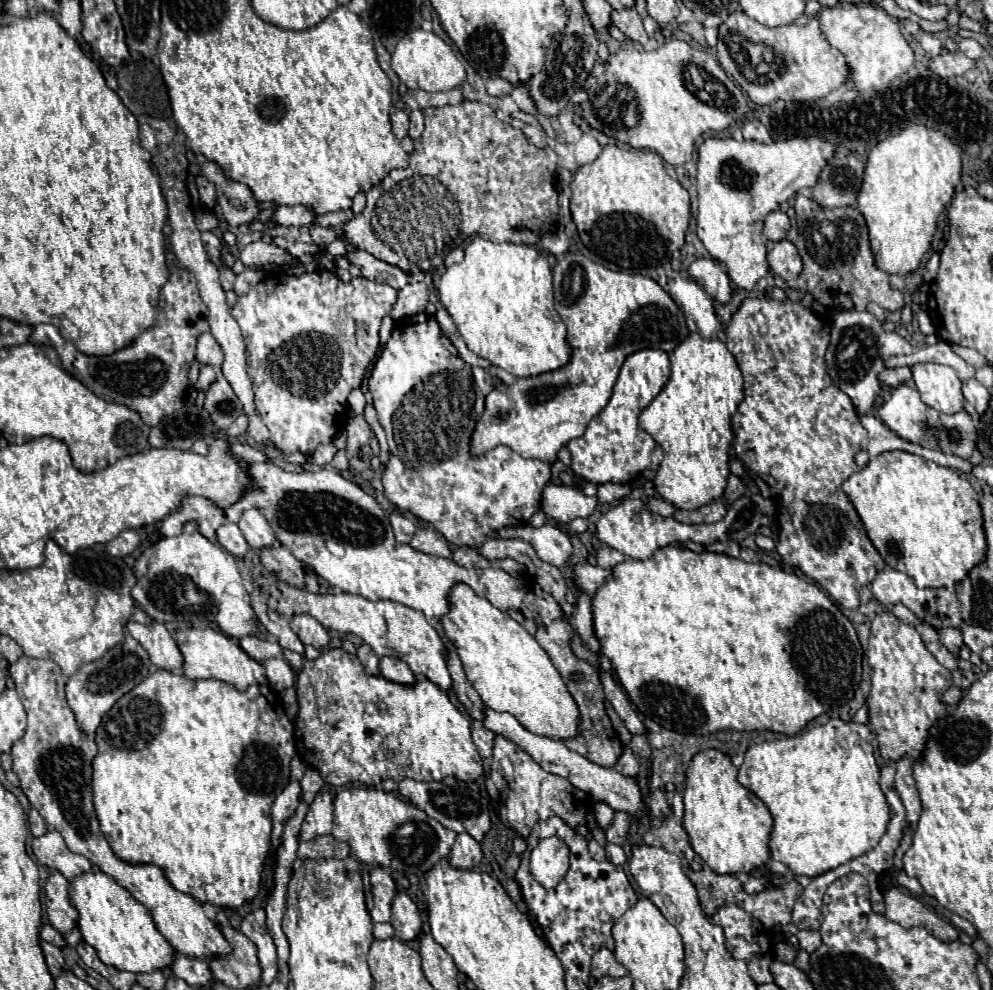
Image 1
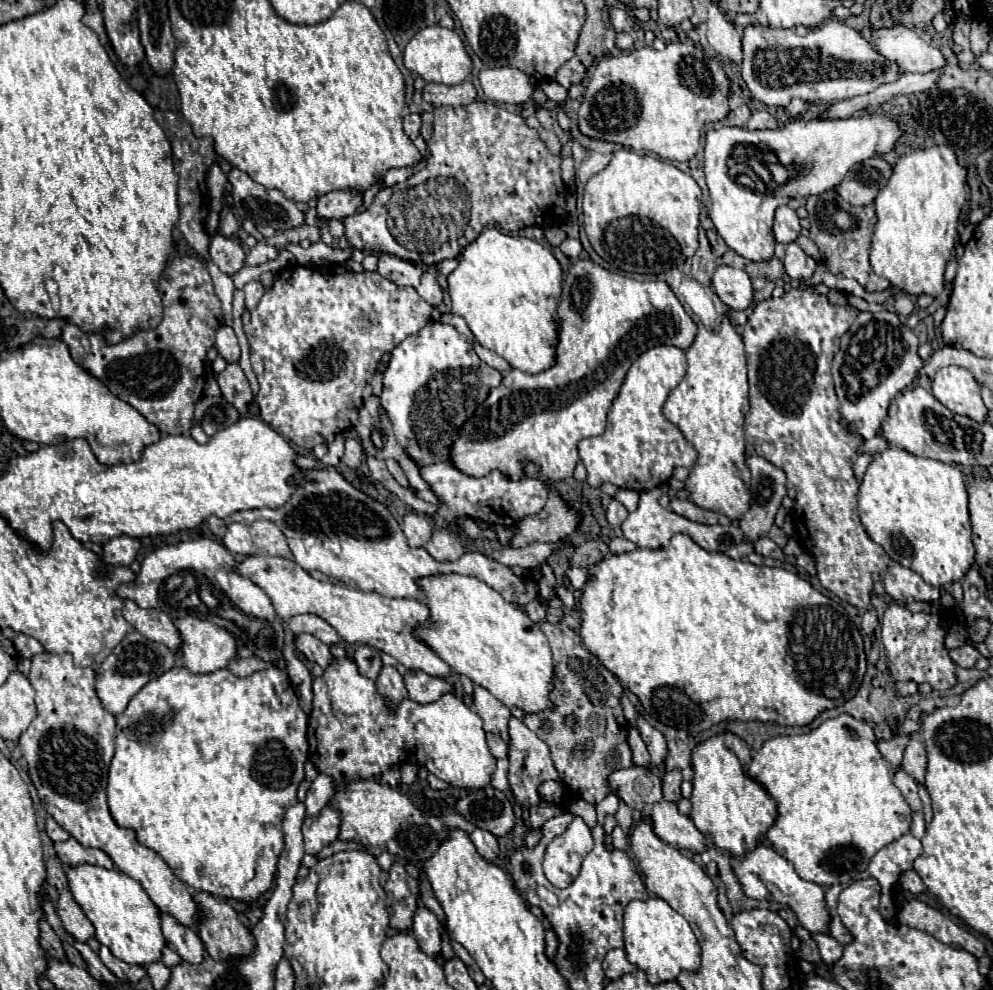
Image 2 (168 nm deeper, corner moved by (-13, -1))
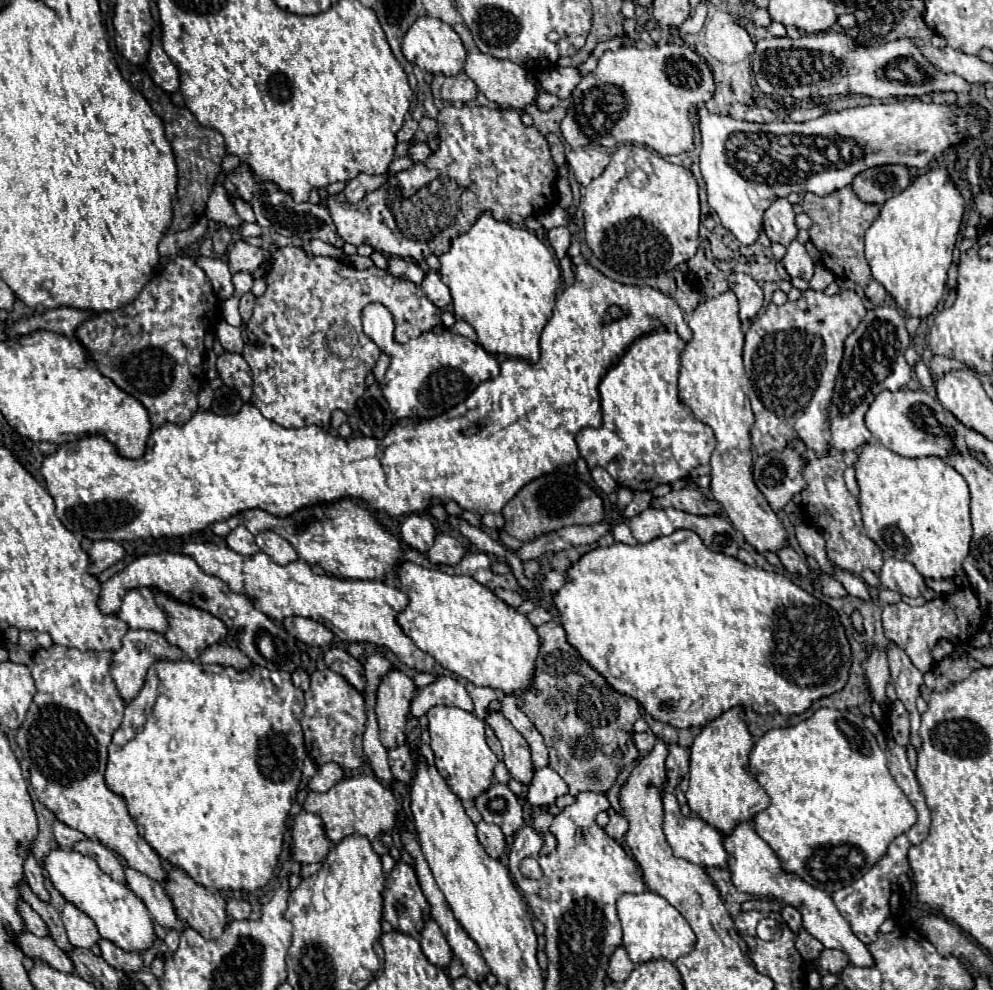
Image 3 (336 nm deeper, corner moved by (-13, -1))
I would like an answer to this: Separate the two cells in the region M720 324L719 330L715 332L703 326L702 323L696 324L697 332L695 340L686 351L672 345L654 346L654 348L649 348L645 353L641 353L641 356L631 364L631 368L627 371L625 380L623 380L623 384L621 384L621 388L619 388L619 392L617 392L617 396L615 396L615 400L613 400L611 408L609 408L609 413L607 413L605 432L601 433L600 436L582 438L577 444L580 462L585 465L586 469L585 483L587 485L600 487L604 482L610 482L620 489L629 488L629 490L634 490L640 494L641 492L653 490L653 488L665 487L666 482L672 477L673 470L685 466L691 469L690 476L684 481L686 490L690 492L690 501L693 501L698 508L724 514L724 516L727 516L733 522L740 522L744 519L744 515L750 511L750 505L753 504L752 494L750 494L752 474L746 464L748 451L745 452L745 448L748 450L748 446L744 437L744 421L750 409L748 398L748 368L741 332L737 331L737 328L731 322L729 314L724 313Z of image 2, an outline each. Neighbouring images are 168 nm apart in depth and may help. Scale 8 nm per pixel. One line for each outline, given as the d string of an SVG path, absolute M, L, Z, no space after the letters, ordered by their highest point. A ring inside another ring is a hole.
M724 313L719 330L709 330L698 323L695 340L686 350L687 373L671 390L663 414L693 444L698 457L691 474L684 481L690 501L698 508L724 514L740 522L753 504L750 494L751 471L746 464L748 451L744 421L749 413L748 368L741 332Z
M672 345L649 348L631 364L625 380L607 413L605 432L600 436L582 438L577 444L580 462L585 465L589 486L604 482L640 494L653 488L663 488L678 467L692 469L698 453L685 439L681 430L663 414L663 405L687 373L686 351Z

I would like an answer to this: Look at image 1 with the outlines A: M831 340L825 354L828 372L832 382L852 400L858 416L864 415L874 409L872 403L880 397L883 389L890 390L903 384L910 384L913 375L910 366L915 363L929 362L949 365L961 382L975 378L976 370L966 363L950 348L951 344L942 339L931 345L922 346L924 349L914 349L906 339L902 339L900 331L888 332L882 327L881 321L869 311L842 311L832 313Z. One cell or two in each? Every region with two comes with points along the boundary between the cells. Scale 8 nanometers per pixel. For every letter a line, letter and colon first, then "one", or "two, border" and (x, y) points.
A: two, border (909, 366), (884, 368), (878, 374), (878, 380), (882, 389)

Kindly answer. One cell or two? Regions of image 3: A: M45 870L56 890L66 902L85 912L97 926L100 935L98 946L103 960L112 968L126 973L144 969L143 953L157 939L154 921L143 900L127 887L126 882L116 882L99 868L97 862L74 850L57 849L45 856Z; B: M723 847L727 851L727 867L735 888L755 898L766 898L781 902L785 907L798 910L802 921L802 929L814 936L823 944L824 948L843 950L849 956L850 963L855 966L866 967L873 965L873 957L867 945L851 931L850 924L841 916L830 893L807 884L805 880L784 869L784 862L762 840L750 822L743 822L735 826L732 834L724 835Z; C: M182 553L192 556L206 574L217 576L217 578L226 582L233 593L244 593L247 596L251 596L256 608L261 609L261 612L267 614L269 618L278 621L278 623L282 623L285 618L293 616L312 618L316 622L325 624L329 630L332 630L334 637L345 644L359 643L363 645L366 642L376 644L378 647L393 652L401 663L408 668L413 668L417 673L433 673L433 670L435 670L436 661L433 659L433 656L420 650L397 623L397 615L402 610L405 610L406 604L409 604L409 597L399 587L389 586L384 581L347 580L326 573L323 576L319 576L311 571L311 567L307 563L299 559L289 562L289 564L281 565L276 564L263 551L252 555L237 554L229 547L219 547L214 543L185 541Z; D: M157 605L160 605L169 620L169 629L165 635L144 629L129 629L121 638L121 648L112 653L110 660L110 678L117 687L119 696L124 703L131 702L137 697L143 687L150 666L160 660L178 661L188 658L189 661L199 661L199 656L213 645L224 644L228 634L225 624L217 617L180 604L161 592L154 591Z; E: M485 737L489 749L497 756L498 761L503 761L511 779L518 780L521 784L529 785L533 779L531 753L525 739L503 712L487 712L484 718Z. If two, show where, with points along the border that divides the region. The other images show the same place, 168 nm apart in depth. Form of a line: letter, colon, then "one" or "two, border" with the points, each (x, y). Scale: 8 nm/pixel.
A: two, border (100, 939), (108, 939), (126, 951), (135, 951), (142, 954)
B: one
C: one
D: two, border (164, 635), (170, 643), (176, 645), (187, 657)
E: two, border (486, 725), (498, 739), (503, 752), (502, 760)

